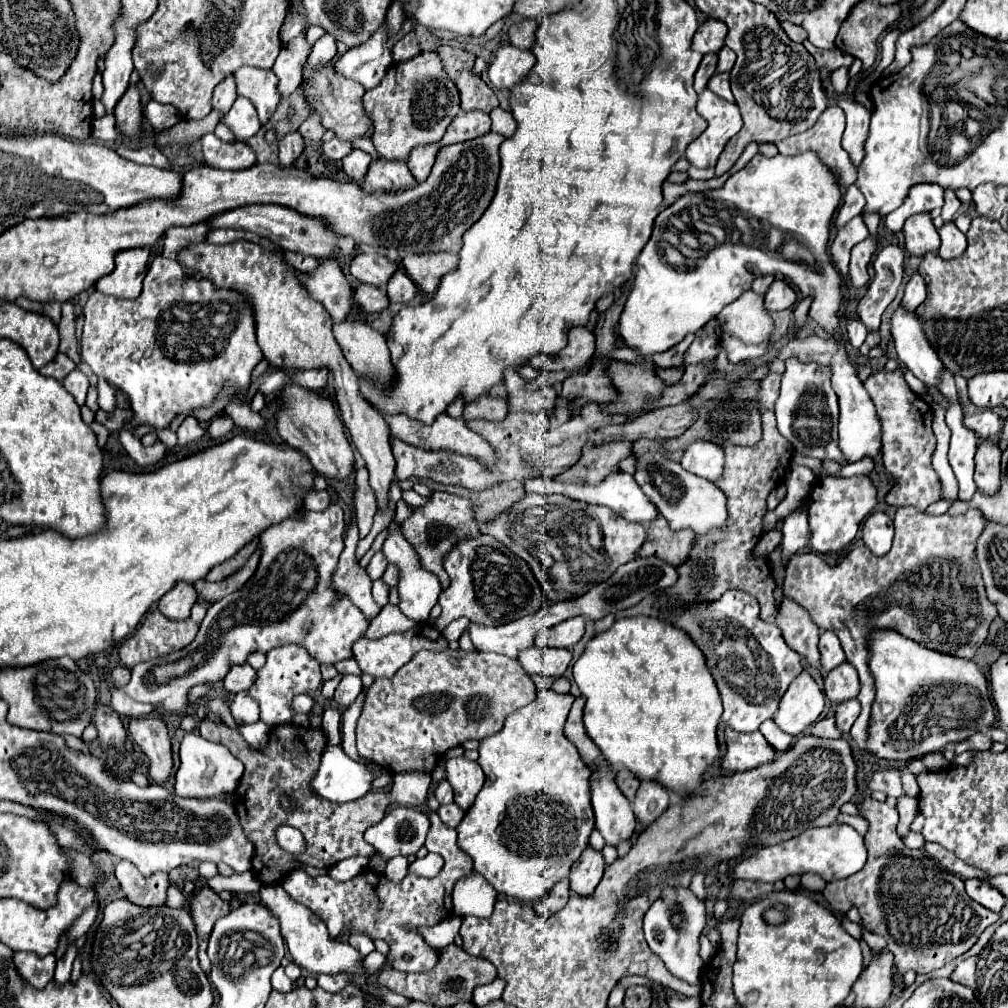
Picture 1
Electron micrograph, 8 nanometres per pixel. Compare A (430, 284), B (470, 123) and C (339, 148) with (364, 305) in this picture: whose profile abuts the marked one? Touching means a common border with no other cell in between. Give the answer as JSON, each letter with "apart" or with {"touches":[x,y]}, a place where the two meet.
{"A":"apart","B":"apart","C":"apart"}

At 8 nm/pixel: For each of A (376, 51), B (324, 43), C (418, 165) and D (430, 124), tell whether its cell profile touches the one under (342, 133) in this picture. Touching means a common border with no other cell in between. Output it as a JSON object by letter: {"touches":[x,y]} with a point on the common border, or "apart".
{"A":{"touches":[347,78]},"B":{"touches":[318,68]},"C":"apart","D":{"touches":[368,114]}}

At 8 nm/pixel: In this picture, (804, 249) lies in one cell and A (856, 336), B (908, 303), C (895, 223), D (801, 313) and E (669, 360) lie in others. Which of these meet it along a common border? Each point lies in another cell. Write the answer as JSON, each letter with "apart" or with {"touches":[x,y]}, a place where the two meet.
{"A":{"touches":[842,326]},"B":"apart","C":"apart","D":{"touches":[811,303]},"E":{"touches":[671,347]}}

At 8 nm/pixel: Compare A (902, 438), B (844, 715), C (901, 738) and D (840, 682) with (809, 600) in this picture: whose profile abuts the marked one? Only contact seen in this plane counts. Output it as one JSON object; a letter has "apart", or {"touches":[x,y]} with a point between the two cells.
{"A":{"touches":[911,506]},"B":{"touches":[859,714]},"C":{"touches":[873,675]},"D":{"touches":[857,674]}}

